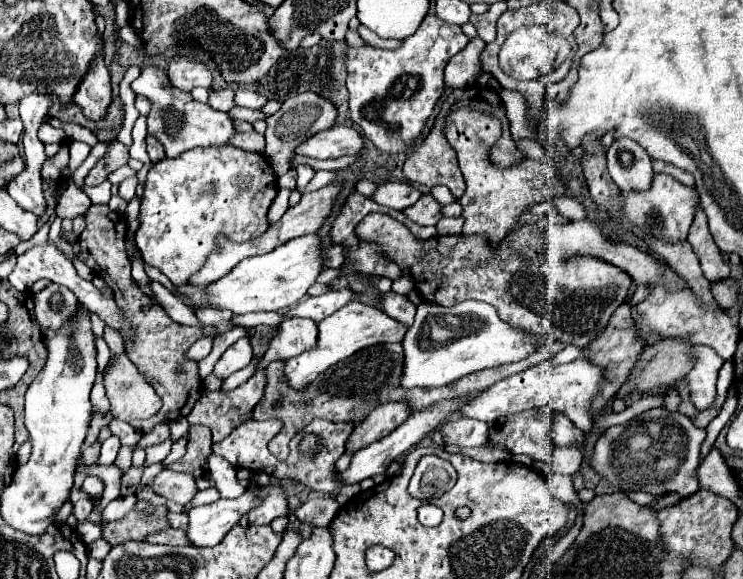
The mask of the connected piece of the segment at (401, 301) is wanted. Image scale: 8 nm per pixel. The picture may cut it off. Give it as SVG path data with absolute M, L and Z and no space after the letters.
M393 291L385 293L383 295L383 301L381 301L381 309L395 321L403 323L407 329L411 327L413 319L415 319L415 305L409 303L403 295L397 295Z

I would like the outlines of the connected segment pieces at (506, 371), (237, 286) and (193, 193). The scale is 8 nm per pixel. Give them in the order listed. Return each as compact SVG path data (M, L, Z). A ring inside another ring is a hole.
M539 335L537 339L539 339L539 343L537 343L535 353L529 355L521 363L511 363L505 367L477 371L477 373L465 375L463 379L457 379L455 383L451 383L447 387L433 387L433 389L403 389L403 387L399 387L399 379L403 375L403 345L401 343L371 345L371 347L365 347L363 351L357 351L355 355L351 355L351 359L329 367L329 373L321 373L305 391L293 391L291 387L287 387L281 379L281 363L271 363L267 367L265 397L263 397L263 403L259 403L259 407L255 409L255 419L257 421L267 421L267 419L281 419L283 421L283 431L269 441L269 451L277 459L285 461L289 455L289 441L297 433L301 433L303 427L307 427L307 423L311 423L311 419L315 419L315 417L329 419L329 421L355 421L355 423L359 423L369 415L373 403L383 405L387 401L399 401L399 399L403 399L407 405L411 405L411 413L417 413L417 411L423 411L439 401L457 399L457 397L463 397L467 393L473 393L473 391L483 391L483 389L491 387L493 383L523 371L525 367L531 367L531 365L537 365L545 359L551 359L557 351L561 351L565 347L563 343L551 341L545 335Z
M303 235L291 239L271 253L247 257L233 271L223 275L207 287L207 305L215 309L229 309L235 315L253 311L281 311L295 305L321 273L321 245L317 235Z
M195 147L175 159L161 159L147 175L145 195L141 201L139 229L135 233L135 245L143 255L143 261L161 269L175 287L187 283L187 279L203 267L209 253L215 249L215 235L225 233L233 241L257 239L267 231L267 209L277 195L277 177L269 161L259 153L249 153L237 147Z

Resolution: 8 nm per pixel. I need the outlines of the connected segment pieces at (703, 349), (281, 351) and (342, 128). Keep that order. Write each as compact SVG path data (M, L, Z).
M695 345L691 349L691 359L693 359L693 367L683 377L683 381L689 389L691 403L699 411L703 411L709 405L713 405L715 383L717 383L717 375L723 365L723 359L707 345Z
M287 317L281 325L277 335L271 339L263 359L263 367L267 367L267 363L279 359L285 361L289 357L295 357L311 347L315 347L315 339L317 339L317 325L311 319L301 319L301 317Z
M333 125L303 141L295 153L313 159L337 159L343 155L357 155L363 149L361 135L347 125Z

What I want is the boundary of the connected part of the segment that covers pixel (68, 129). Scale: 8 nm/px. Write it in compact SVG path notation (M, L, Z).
M56 118L50 120L49 123L55 125L55 127L61 127L72 141L85 142L91 147L94 147L99 142L97 136L92 131L80 124L64 122Z

